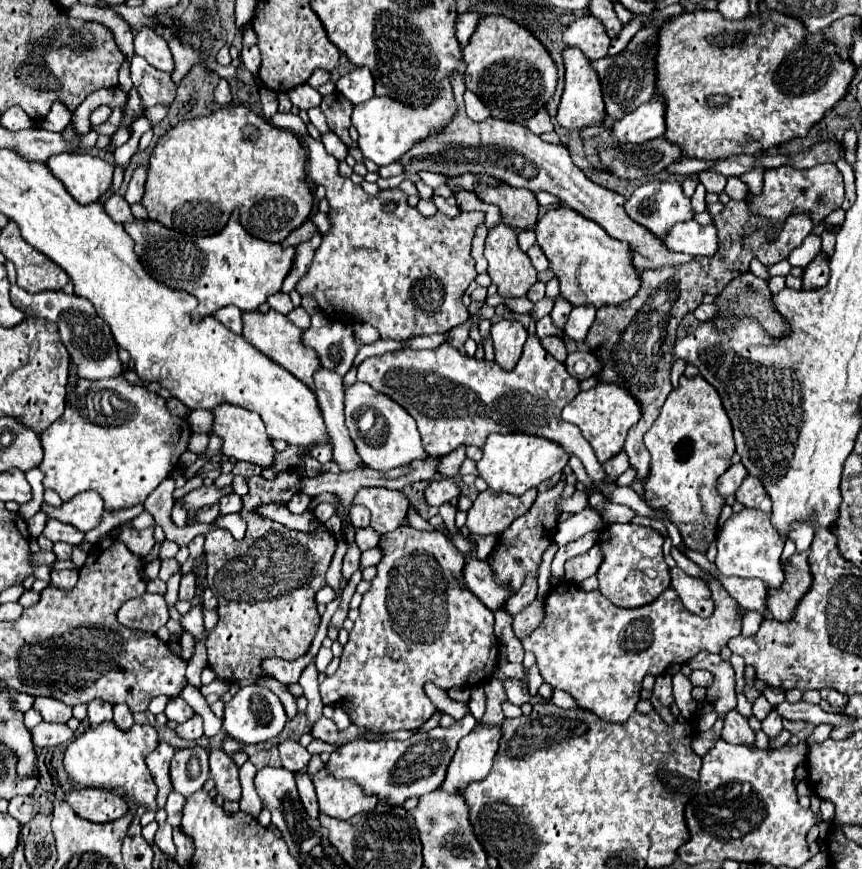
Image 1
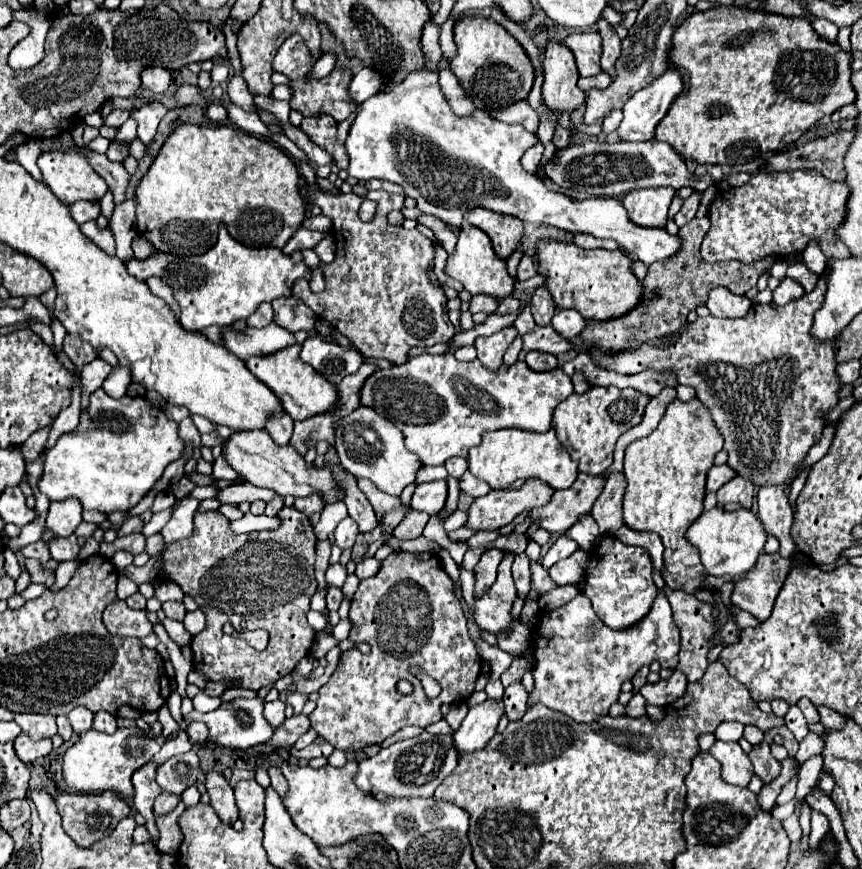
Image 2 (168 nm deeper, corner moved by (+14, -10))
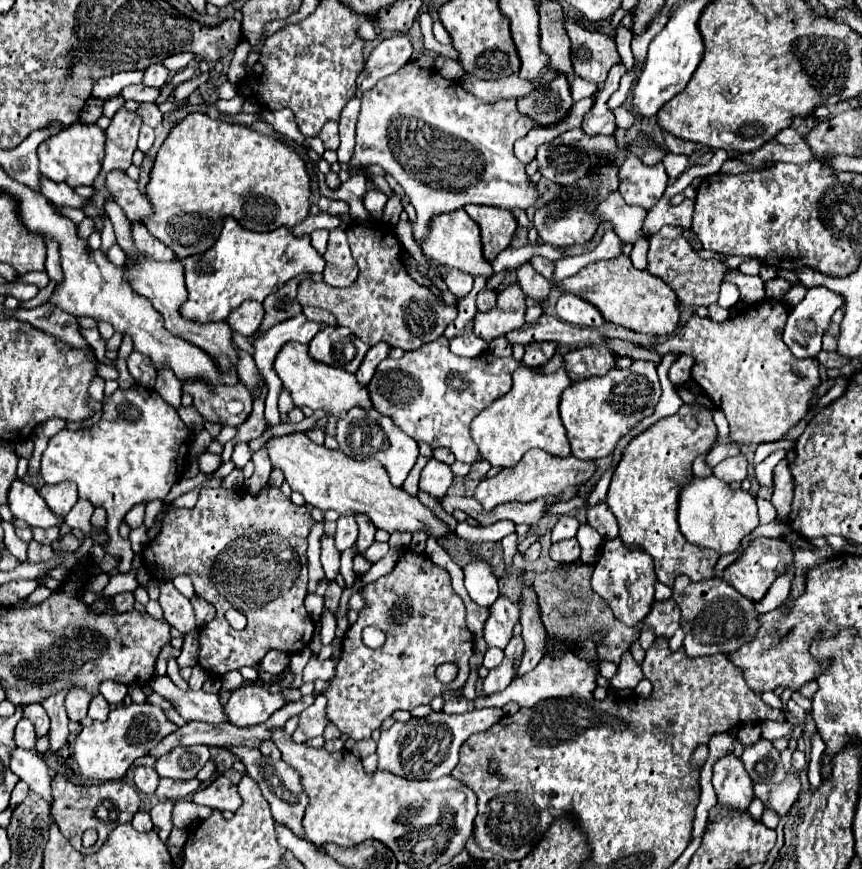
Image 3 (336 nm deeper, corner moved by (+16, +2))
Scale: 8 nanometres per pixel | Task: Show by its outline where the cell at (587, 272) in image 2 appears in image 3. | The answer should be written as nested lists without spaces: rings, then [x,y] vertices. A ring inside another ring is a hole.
[[[620,254],[610,260],[598,260],[584,266],[578,274],[558,282],[562,292],[570,292],[600,310],[600,314],[614,324],[632,328],[642,334],[672,334],[678,324],[678,298],[674,290],[648,270],[636,270],[630,256]]]

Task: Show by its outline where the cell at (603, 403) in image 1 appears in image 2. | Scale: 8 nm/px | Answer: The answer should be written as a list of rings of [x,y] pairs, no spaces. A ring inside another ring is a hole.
[[[592,386],[584,394],[572,394],[562,404],[556,406],[552,424],[556,428],[558,440],[564,444],[572,460],[578,462],[580,472],[586,474],[602,474],[612,464],[612,452],[616,446],[616,440],[628,432],[630,428],[638,426],[644,416],[644,408],[648,404],[650,396],[634,390],[634,388],[602,388]]]

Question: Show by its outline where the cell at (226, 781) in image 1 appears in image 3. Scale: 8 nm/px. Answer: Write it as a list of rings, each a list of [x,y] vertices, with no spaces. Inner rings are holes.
[[[218,776],[208,786],[198,788],[192,794],[192,800],[196,804],[204,804],[204,806],[210,806],[210,808],[220,808],[220,810],[230,810],[230,812],[236,812],[238,806],[242,804],[238,788],[226,776]]]

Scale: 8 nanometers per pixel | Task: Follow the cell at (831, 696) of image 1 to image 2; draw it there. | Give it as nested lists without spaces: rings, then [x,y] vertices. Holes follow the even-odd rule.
[[[802,698],[796,706],[802,710],[802,714],[804,714],[804,718],[806,718],[806,722],[808,722],[808,724],[812,724],[812,722],[818,722],[818,720],[820,720],[820,716],[818,716],[818,712],[816,712],[816,708],[814,708],[814,704],[812,704],[810,700]]]

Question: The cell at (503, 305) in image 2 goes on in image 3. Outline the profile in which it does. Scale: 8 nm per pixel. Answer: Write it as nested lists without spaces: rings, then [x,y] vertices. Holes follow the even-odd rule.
[[[482,290],[478,294],[478,312],[484,312],[484,310],[494,308],[496,302],[498,302],[498,294],[494,290]]]

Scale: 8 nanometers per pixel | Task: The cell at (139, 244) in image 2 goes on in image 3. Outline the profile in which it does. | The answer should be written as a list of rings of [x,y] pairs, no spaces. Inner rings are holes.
[[[140,222],[132,224],[132,240],[140,256],[146,256],[152,260],[172,260],[174,258],[174,252],[166,244],[162,244],[158,238],[154,238],[148,232],[148,228]]]

